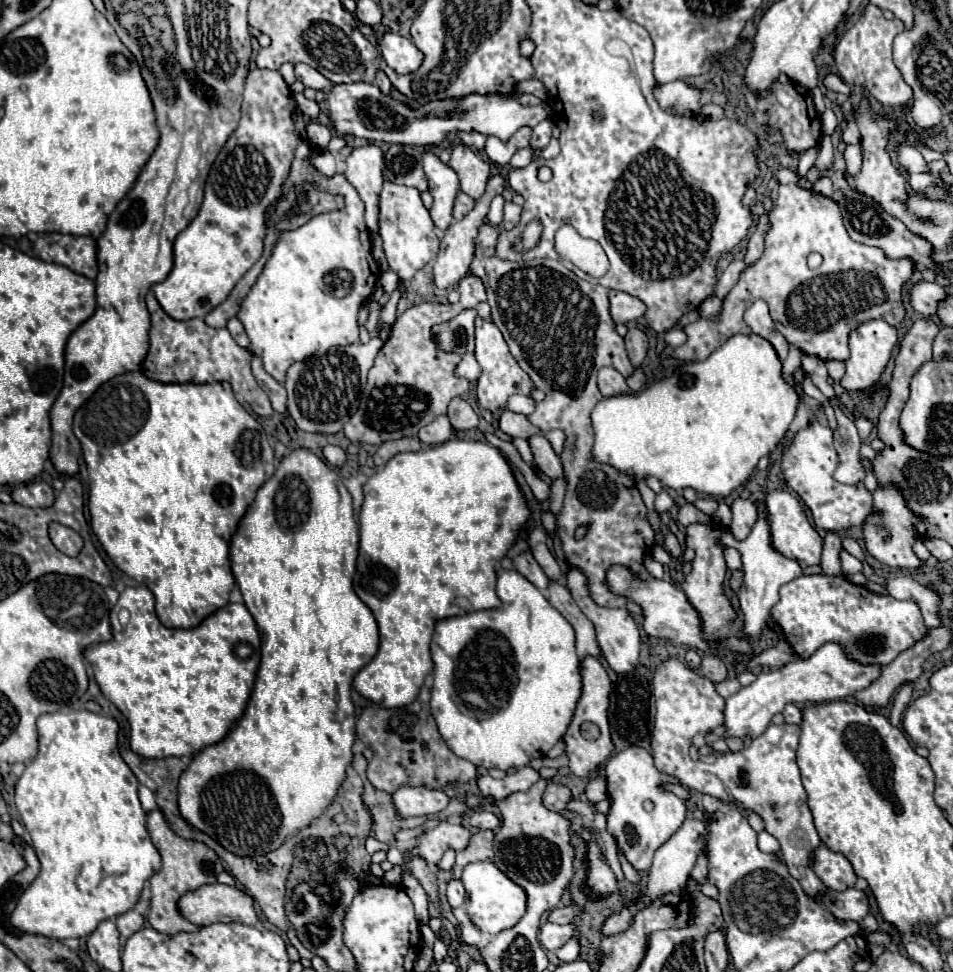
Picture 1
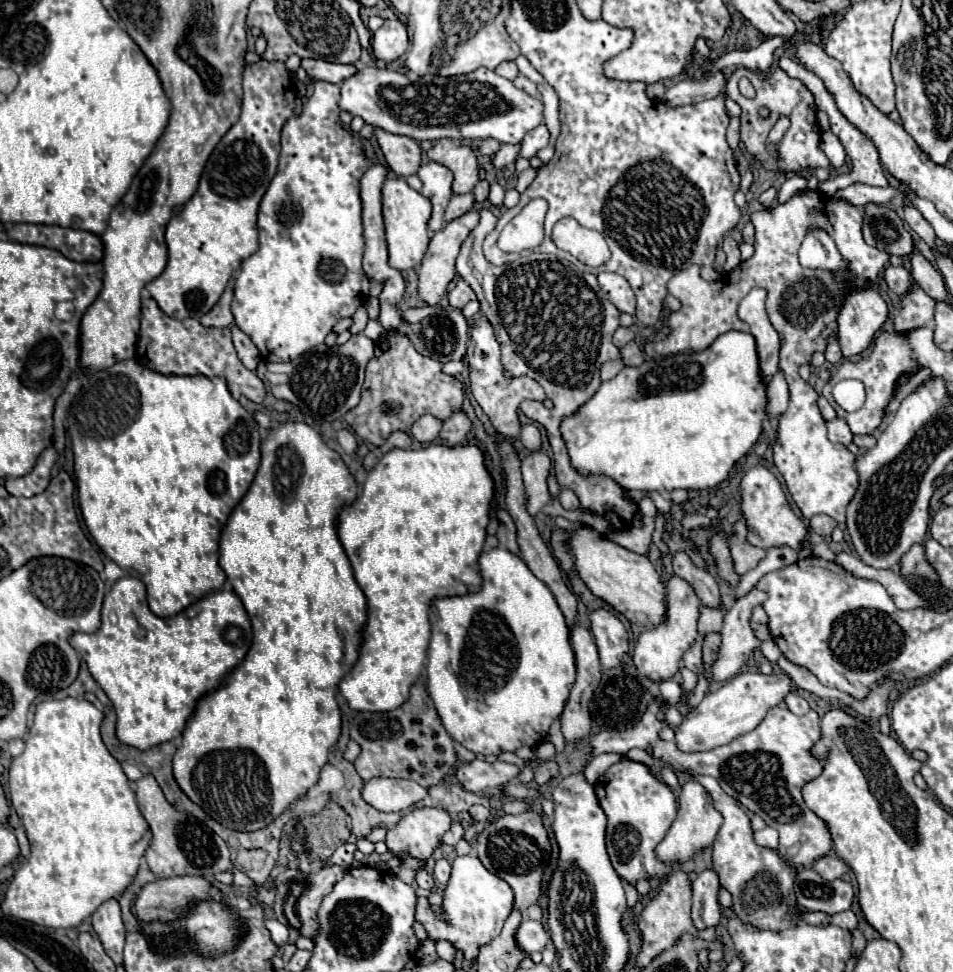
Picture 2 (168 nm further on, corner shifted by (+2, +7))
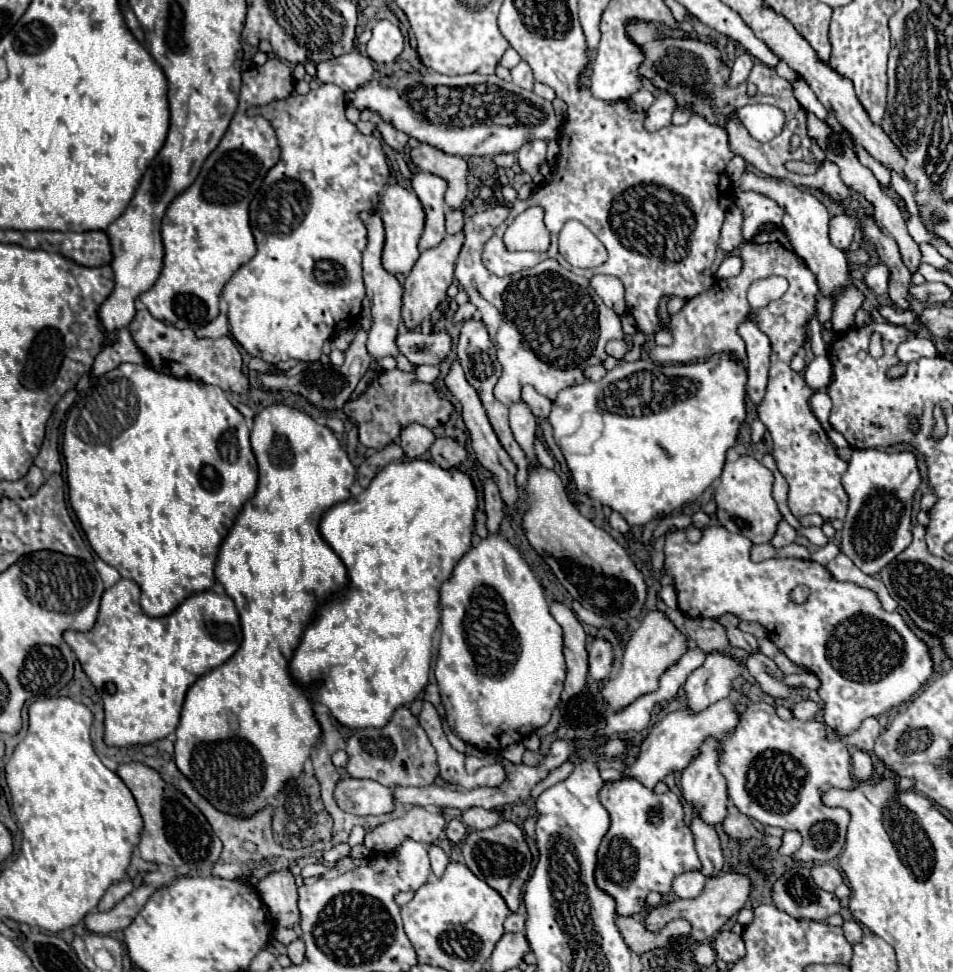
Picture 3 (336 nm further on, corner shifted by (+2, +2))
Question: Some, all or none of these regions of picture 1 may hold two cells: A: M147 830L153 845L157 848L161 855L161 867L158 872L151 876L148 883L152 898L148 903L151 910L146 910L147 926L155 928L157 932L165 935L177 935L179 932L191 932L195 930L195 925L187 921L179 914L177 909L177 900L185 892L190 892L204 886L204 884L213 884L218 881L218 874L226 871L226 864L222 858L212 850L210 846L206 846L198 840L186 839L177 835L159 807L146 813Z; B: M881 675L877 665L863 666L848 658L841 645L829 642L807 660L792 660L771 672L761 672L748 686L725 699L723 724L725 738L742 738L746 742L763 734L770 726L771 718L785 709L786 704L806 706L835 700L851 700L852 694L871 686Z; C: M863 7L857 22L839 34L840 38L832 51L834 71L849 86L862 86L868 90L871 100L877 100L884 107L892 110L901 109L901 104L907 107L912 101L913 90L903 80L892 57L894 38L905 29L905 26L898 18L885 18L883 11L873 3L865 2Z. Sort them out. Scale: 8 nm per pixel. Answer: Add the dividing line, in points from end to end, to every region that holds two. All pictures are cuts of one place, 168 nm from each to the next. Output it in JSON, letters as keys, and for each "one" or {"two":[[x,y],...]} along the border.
{"A":"one","B":"one","C":"one"}

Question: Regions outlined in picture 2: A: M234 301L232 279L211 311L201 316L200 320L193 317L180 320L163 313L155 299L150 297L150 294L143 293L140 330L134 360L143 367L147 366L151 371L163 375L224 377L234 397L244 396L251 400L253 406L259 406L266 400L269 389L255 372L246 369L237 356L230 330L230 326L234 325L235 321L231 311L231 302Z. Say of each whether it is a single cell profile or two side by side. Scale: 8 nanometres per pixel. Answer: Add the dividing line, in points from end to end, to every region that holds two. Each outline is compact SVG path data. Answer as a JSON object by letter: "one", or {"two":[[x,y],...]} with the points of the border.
{"A":{"two":[[199,322],[211,327],[229,327]]}}

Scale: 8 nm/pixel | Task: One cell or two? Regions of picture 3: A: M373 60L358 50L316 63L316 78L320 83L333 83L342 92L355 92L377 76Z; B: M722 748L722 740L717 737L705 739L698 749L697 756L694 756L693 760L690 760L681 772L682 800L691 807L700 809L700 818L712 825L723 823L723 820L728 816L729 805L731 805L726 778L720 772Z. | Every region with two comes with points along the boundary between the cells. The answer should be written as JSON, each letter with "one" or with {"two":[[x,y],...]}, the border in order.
{"A":"one","B":"one"}

